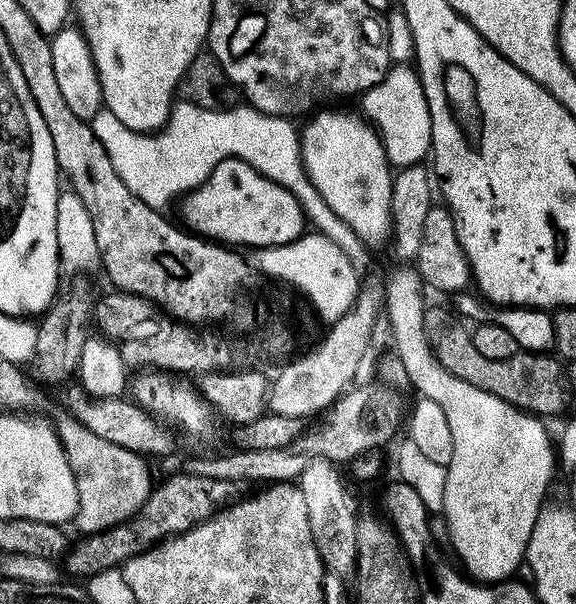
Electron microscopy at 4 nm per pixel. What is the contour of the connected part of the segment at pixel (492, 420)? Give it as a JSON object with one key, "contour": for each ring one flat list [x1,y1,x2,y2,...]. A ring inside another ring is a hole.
{"contour":[[402,265,399,271,392,272,390,280,384,284,384,319,386,317,390,322,390,331,394,334,392,351,404,363,409,386,415,387,421,398,436,401,436,405,444,409,444,417,448,417,448,425,452,428,454,452,450,466,446,468,447,481,444,482,441,511,450,530,449,546,454,547,458,554,457,562,469,578,487,585,501,583,509,580,513,576,510,574,518,566,523,566,526,546,532,537,536,517,544,506,542,498,545,497,546,490,550,487,550,478,554,475,556,447,552,439,550,443,550,435,542,424,545,422,539,416,508,405,500,401,500,397,484,393,484,389,476,389,476,385,468,385,468,381,460,381,460,377,448,373,448,369,438,364,438,358,430,347,430,340,426,338,428,303,422,300,424,284,416,270,406,267,409,266]]}

